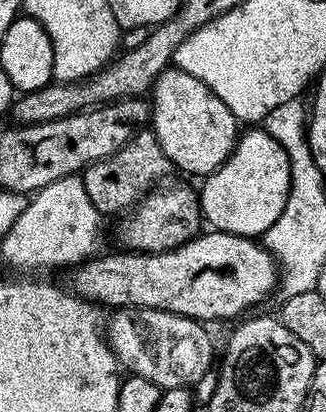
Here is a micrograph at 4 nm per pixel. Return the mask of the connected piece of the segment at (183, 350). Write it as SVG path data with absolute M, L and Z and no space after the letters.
M119 308L117 310L111 311L109 313L110 321L105 321L104 324L104 335L106 338L106 343L109 344L110 349L113 350L114 356L117 358L119 365L127 373L139 376L140 378L151 380L158 388L165 390L168 388L190 388L197 382L200 378L204 378L204 374L211 371L213 362L216 360L216 352L214 356L214 344L210 341L210 336L205 332L203 325L197 320L188 318L187 316L181 316L180 314L172 314L171 312L165 312L164 310L156 310L155 308Z

